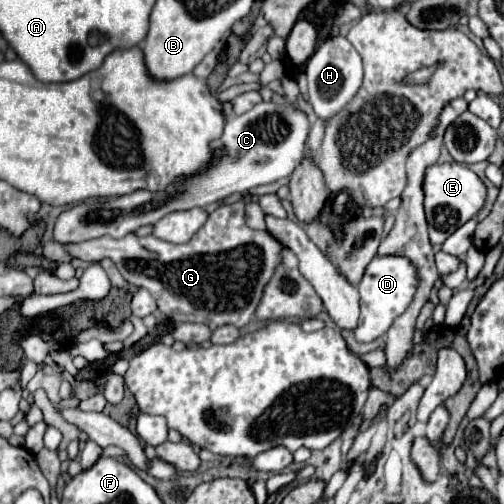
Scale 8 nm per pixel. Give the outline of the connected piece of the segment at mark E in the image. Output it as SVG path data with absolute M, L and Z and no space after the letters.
M443 163L431 165L425 175L425 213L429 223L429 239L433 245L441 245L455 229L465 225L469 219L477 217L487 199L485 183L463 163Z

